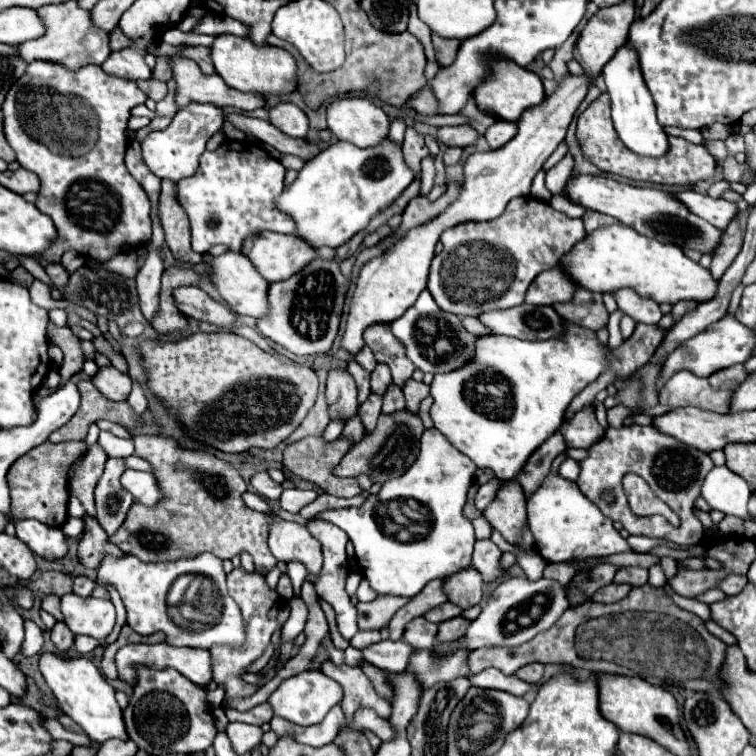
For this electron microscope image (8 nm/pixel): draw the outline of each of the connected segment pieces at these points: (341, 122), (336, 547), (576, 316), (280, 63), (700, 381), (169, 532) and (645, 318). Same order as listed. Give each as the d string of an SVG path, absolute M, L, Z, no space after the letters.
M332 98L330 104L326 106L326 116L328 116L328 128L338 140L352 142L354 146L360 148L376 146L388 134L390 126L386 112L368 98Z
M324 524L318 528L318 534L316 538L320 540L322 544L322 552L324 552L324 568L322 572L318 574L316 582L314 582L314 588L318 592L320 598L324 598L336 612L336 622L338 622L338 630L340 634L350 640L356 632L358 632L358 626L356 626L356 606L350 602L350 596L346 594L344 590L344 584L346 584L346 578L348 578L348 564L346 564L346 532L336 528L336 526L330 526L330 524Z
M578 288L574 298L568 304L554 304L552 308L562 318L576 322L576 324L590 328L590 330L600 330L608 322L608 310L604 308L602 294L586 290L586 288Z
M220 34L216 36L216 42L212 44L212 62L216 72L224 78L224 82L240 92L250 92L262 98L268 96L284 96L296 90L298 78L296 78L296 60L290 52L276 48L276 46L264 46L258 48L250 40L232 36L232 34Z
M736 364L730 368L722 368L706 378L696 376L690 370L676 372L668 384L660 392L660 406L668 408L680 408L680 406L696 406L710 412L730 412L730 396L734 396L734 390L748 378L748 372L744 370L744 364Z
M98 420L96 426L132 440L136 448L134 454L152 466L152 474L162 490L162 502L158 502L158 506L134 502L122 528L118 528L108 542L142 562L170 562L200 552L212 552L220 560L228 560L246 550L252 554L256 570L264 574L276 564L268 548L268 518L242 502L240 496L248 486L232 462L220 460L208 450L184 448L174 438L162 434L130 434L126 428L108 420Z
M622 288L612 292L618 308L622 312L626 312L628 316L632 316L636 322L644 322L644 324L658 324L662 318L662 312L658 308L658 304L650 298L642 298L640 294L636 294L636 290L630 288Z

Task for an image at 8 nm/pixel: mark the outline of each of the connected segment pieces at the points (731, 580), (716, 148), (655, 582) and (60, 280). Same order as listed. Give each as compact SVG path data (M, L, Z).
M731 574L718 584L718 588L721 589L727 596L733 596L739 594L747 583L748 580L746 576Z
M706 140L704 146L718 162L722 162L722 160L726 160L730 156L730 152L728 152L728 148L726 148L726 144L722 140Z
M658 564L650 566L648 572L650 572L648 584L652 584L652 586L664 586L664 584L666 584L666 576L664 576L664 572L662 572L662 568L660 568Z
M61 263L49 264L45 270L57 288L63 288L67 284L69 275Z

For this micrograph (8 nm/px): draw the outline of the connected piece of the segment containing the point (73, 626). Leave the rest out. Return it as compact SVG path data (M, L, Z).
M74 592L62 596L64 622L74 634L88 634L96 640L104 640L116 622L114 604L102 598L82 598Z

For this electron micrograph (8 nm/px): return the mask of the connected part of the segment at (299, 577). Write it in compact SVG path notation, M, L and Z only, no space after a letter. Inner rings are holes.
M299 561L286 562L286 566L288 566L288 576L290 577L294 588L294 596L299 597L300 588L308 574L308 571Z

